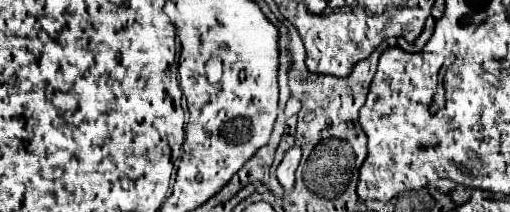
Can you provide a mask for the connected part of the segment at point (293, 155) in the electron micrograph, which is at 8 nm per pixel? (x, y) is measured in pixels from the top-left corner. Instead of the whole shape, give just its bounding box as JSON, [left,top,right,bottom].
[276,144,302,192]

